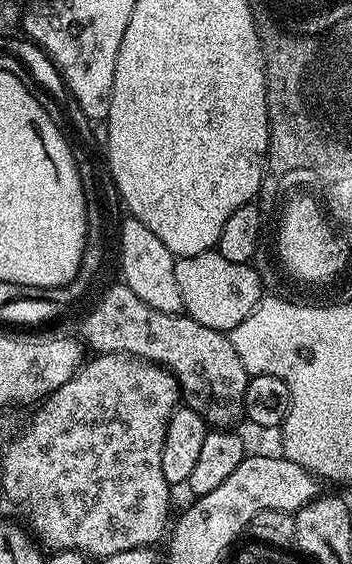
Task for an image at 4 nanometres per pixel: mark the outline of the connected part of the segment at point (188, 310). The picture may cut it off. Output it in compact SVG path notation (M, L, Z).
M215 249L198 255L180 256L175 265L175 281L179 281L179 293L183 293L184 314L199 321L199 325L207 325L207 329L226 333L233 332L255 310L263 298L263 286L255 267L249 263L227 261L227 257L223 257Z

